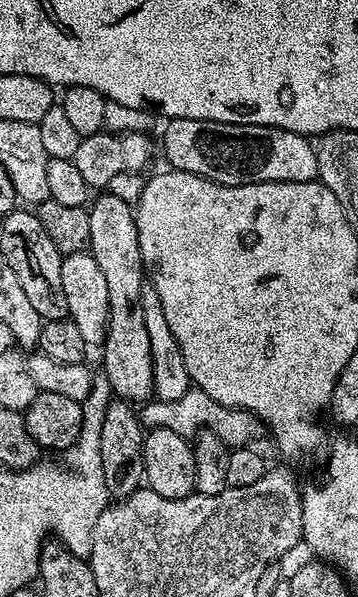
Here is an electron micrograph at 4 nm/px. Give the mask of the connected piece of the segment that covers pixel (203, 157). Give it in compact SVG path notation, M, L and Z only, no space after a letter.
M169 119L164 127L167 166L237 187L251 183L311 183L318 176L318 157L311 138L281 127L219 123L205 119Z

